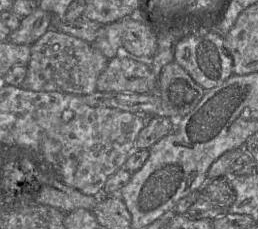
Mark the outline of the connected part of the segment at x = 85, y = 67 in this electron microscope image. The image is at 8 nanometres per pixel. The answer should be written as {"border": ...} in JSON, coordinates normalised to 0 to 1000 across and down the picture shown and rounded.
{"border":[[[209,122],[186,127],[116,210],[105,328],[81,362],[81,380],[101,393],[357,410],[376,393],[380,336],[419,275],[419,258],[357,192]]]}

